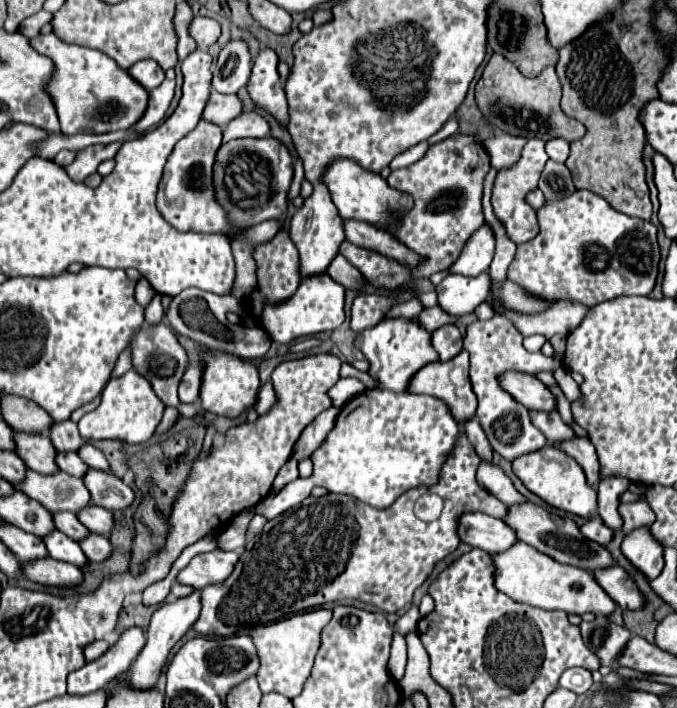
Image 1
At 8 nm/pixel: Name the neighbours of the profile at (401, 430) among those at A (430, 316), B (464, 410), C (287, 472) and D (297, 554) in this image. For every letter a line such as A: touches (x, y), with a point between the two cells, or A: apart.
A: apart
B: touches (438, 400)
C: touches (288, 482)
D: touches (403, 492)

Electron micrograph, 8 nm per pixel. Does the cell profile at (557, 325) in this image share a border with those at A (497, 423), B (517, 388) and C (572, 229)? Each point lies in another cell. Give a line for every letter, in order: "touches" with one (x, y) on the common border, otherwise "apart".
A: touches (513, 322)
B: apart
C: touches (572, 300)

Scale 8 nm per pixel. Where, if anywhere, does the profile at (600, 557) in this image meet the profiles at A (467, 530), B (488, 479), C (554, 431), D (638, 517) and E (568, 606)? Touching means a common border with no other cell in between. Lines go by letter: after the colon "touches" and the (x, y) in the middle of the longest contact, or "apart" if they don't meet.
A: touches (510, 528)
B: touches (516, 503)
C: apart
D: apart
E: touches (552, 557)

